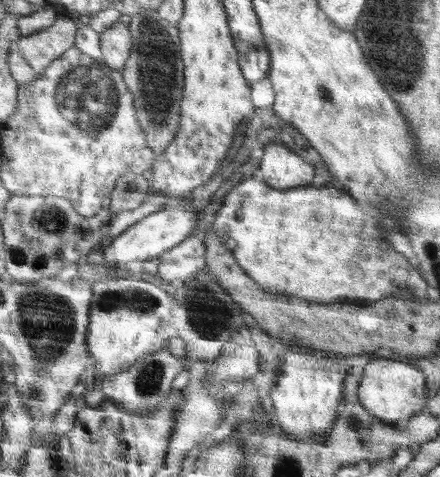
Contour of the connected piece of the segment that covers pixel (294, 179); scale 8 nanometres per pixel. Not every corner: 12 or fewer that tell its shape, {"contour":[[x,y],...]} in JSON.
{"contour":[[285,146],[264,148],[258,175],[273,188],[307,187],[311,164]]}

